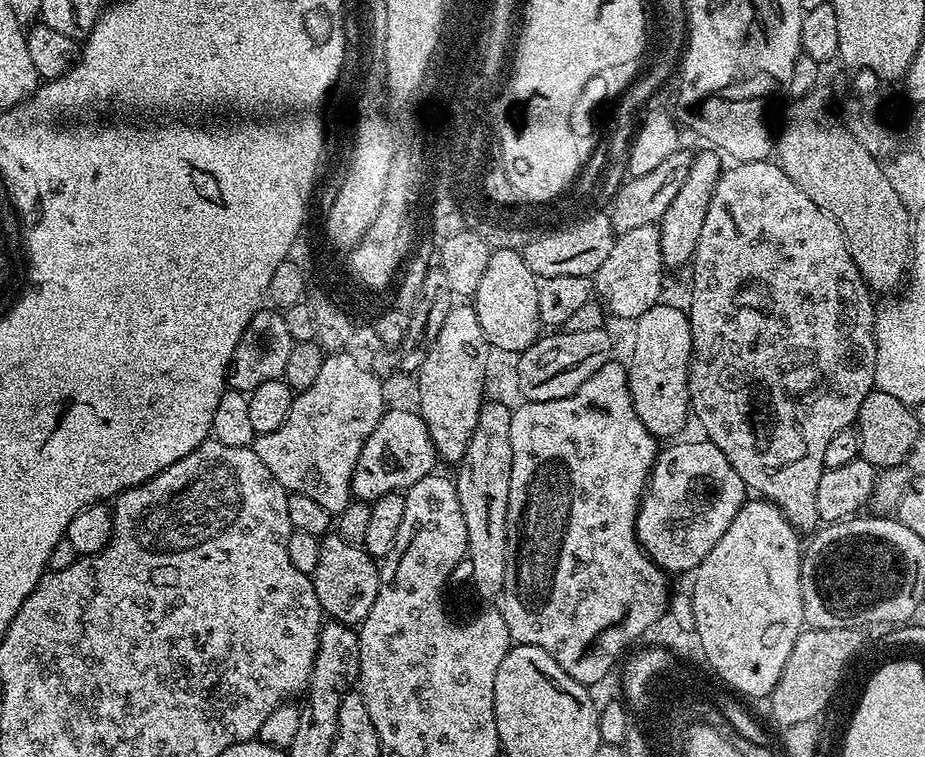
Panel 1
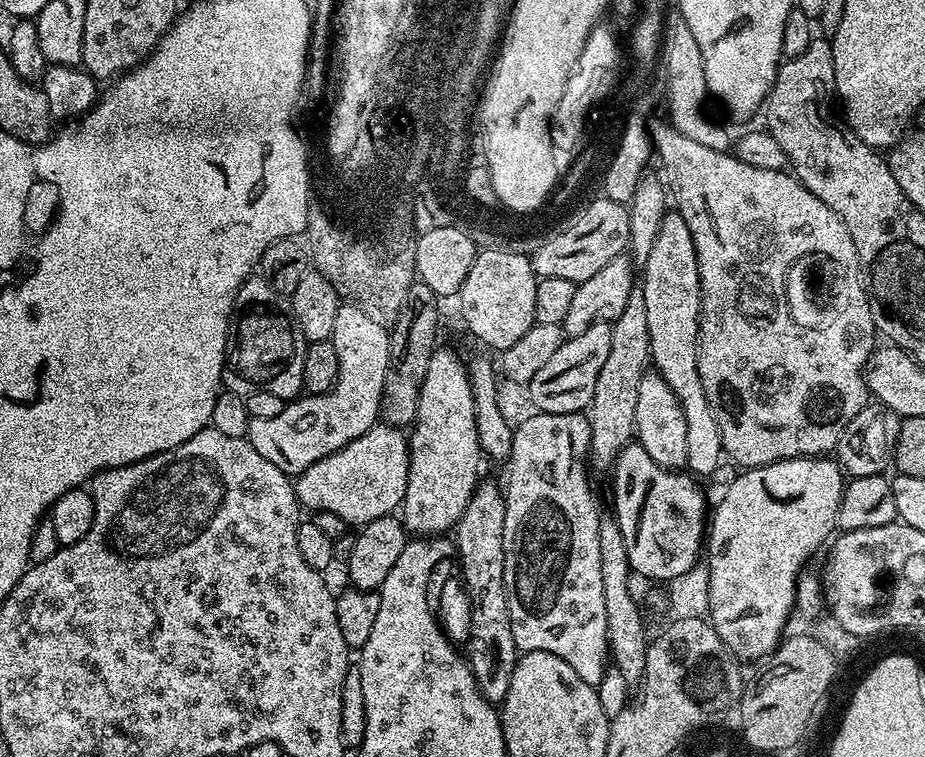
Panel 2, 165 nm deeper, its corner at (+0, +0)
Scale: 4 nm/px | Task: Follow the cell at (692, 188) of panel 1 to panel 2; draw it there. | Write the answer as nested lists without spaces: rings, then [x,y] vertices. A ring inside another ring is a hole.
[[[668,210],[665,213],[642,270],[650,360],[670,390],[674,390],[674,398],[678,398],[682,406],[682,414],[686,418],[687,471],[703,478],[719,466],[724,447],[722,434],[718,434],[718,422],[714,422],[714,412],[710,410],[706,392],[702,390],[702,378],[698,378],[700,275],[694,238],[690,238],[690,226],[686,226],[686,218],[682,218],[680,212]]]

